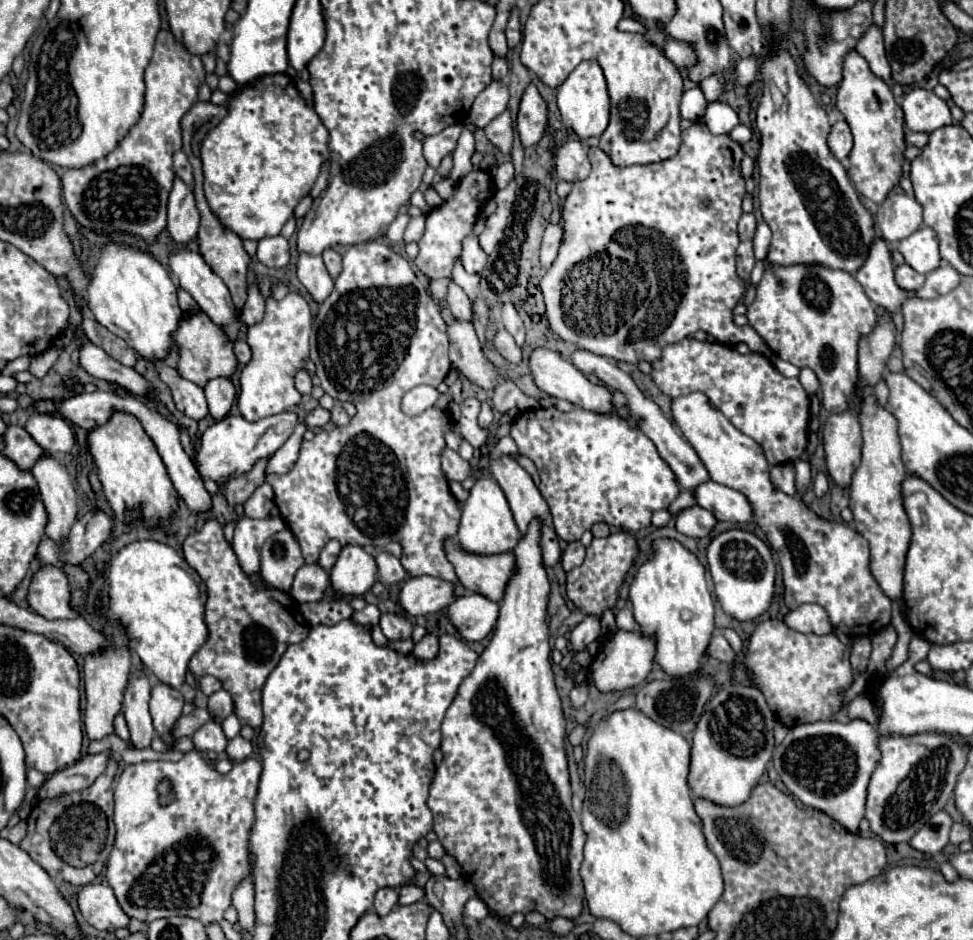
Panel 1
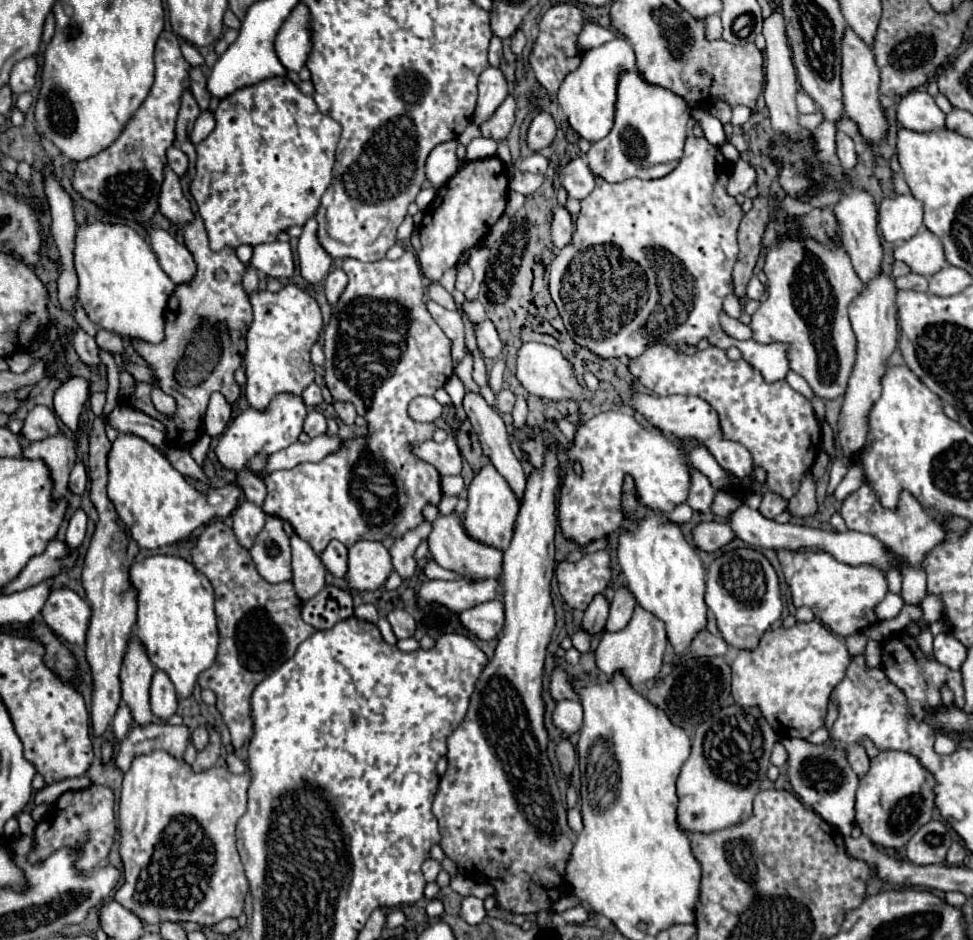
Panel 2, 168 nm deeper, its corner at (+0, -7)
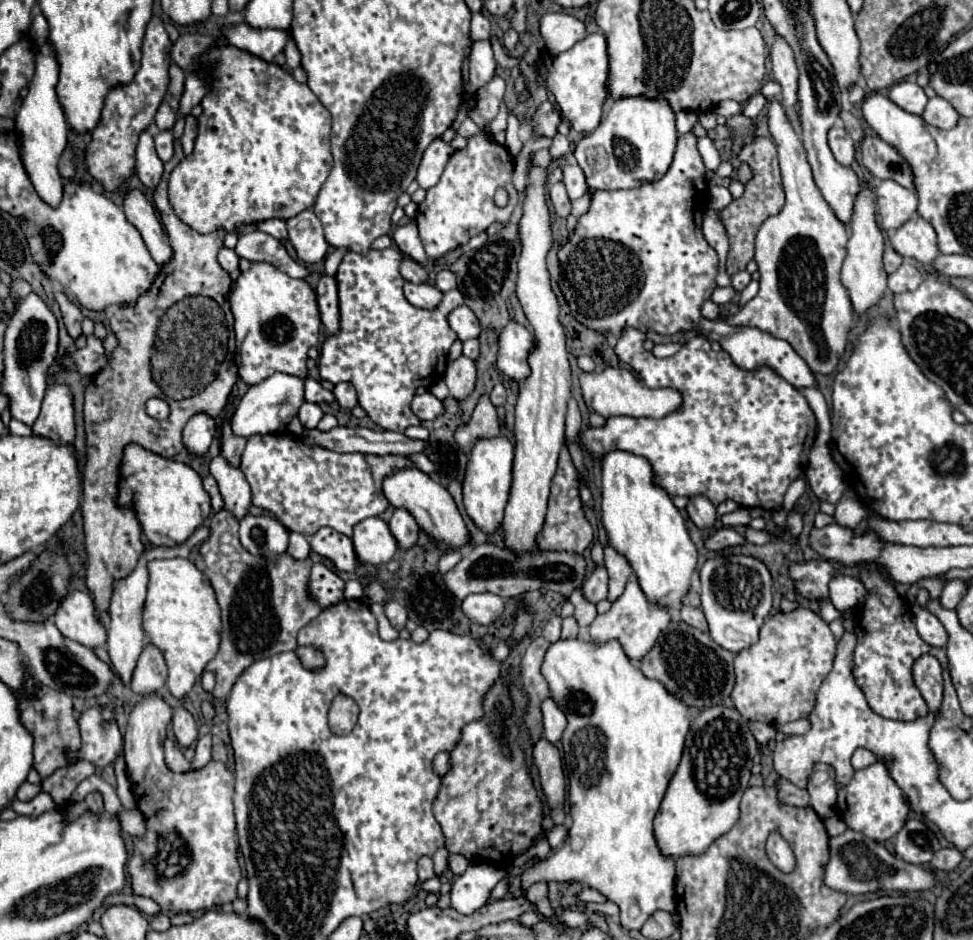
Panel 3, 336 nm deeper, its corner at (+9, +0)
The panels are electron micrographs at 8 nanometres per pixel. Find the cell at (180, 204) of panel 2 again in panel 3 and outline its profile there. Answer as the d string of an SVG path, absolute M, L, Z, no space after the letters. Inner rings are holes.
M149 131L141 133L137 143L137 177L149 189L155 189L163 175L163 161L155 153L153 137Z

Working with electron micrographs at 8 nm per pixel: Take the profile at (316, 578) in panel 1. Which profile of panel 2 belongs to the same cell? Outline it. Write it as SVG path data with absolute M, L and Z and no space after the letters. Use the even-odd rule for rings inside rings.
M296 534L290 538L290 542L292 542L292 572L294 572L292 582L300 600L306 602L306 598L312 598L314 594L318 594L318 590L322 590L322 586L326 586L324 580L326 568L308 542L304 542Z

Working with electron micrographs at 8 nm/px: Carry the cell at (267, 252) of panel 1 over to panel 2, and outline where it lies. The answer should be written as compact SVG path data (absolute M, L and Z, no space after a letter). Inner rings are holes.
M266 242L254 246L250 264L266 276L278 280L292 278L294 274L294 260L288 242Z

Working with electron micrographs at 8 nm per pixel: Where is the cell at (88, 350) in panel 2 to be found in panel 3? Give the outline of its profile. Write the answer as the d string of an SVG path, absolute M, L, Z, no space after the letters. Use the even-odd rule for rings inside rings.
M57 291L55 293L55 297L57 297L57 301L59 301L59 305L61 305L61 315L63 315L63 323L65 323L65 327L67 327L67 331L69 331L69 335L73 337L73 339L79 339L81 335L83 335L83 331L81 331L81 321L83 321L83 315L81 315L81 311L79 311L79 307L77 305L73 305L61 291Z

